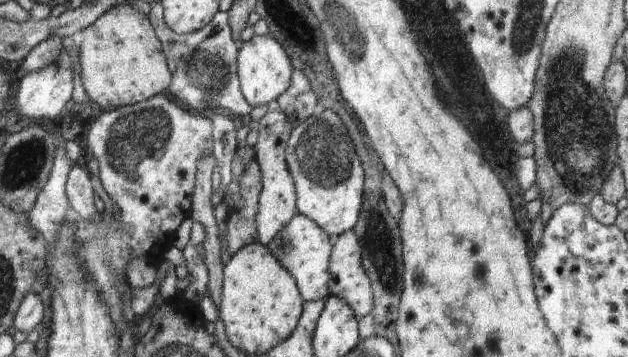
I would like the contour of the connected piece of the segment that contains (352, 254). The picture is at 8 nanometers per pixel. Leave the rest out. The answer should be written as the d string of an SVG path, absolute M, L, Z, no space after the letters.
M350 230L344 234L338 236L338 240L335 243L335 247L332 250L332 257L330 257L330 277L328 287L330 294L340 296L343 300L349 303L352 307L357 319L372 313L374 309L374 287L371 283L371 278L366 277L366 273L362 271L360 261L360 245L358 245L358 239L356 239L356 233Z

